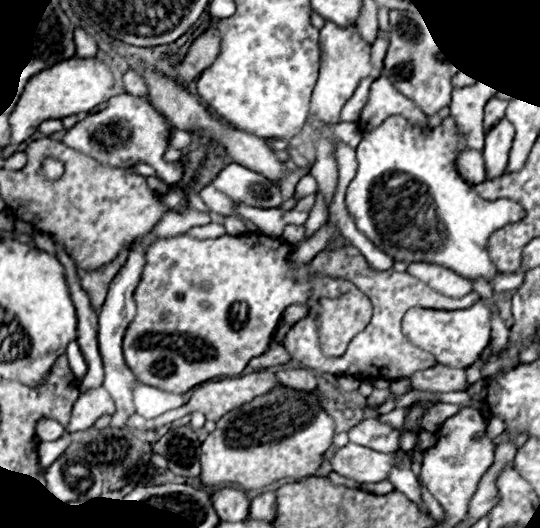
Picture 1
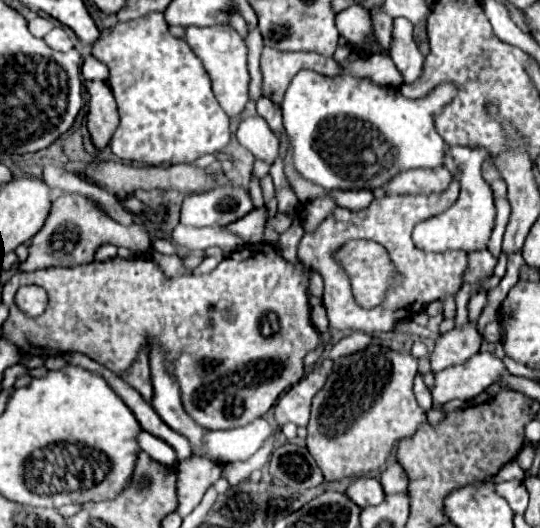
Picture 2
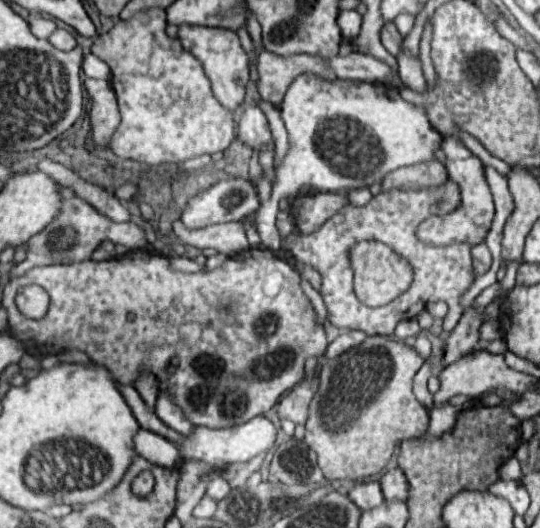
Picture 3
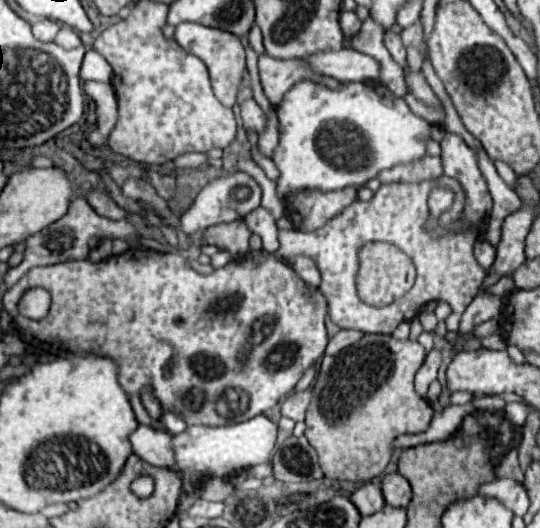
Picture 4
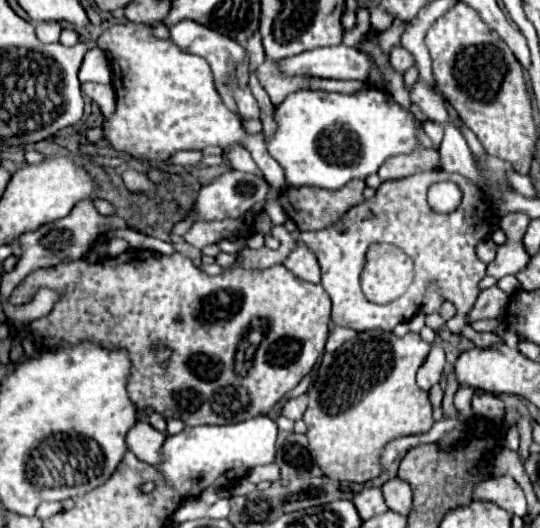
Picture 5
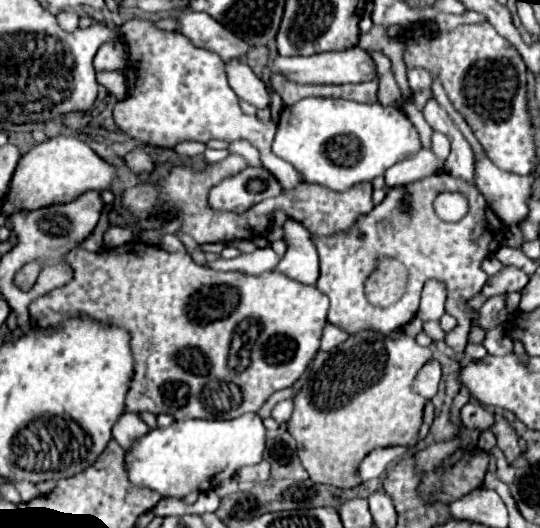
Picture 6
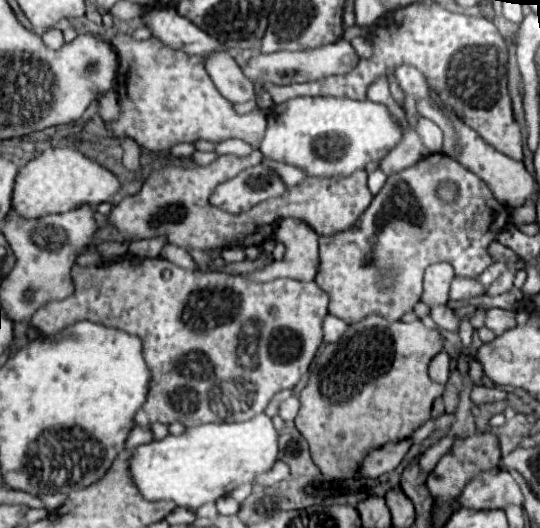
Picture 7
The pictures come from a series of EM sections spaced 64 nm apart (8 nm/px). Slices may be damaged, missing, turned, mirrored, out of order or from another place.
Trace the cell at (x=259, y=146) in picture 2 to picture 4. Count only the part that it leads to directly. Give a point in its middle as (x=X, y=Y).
(x=254, y=118)

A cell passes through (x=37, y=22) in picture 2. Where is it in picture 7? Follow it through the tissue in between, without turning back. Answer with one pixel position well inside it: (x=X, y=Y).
(x=53, y=38)

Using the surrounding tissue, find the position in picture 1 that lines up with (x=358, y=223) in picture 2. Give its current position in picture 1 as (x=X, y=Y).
(x=366, y=276)

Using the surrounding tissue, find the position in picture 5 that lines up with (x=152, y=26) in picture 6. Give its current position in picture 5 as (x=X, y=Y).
(x=136, y=35)

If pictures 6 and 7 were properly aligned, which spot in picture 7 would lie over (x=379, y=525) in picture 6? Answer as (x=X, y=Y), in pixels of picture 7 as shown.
(x=397, y=517)

